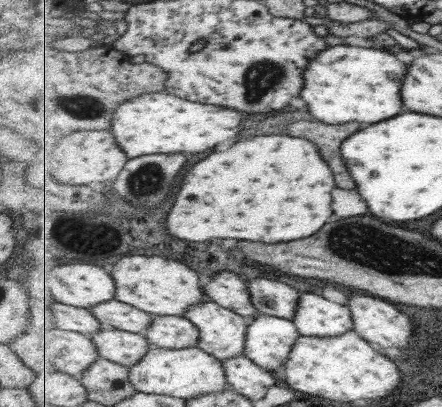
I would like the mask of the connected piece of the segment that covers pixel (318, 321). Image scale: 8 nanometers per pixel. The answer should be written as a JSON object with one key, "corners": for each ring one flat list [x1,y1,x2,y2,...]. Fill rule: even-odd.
{"corners":[[304,292,293,320,301,335,333,338,354,329,355,319,349,305,337,304,324,296]]}

